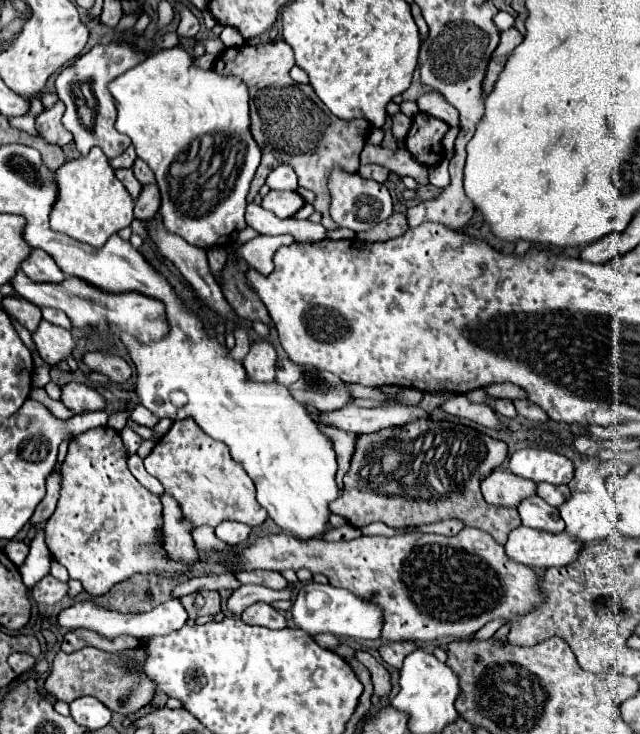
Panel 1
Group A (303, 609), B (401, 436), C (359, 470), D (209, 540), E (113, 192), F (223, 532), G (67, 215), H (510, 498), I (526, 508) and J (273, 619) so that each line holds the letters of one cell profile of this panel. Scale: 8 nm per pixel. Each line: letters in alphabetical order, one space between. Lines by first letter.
A
B C
D
E G
F
H
I
J

